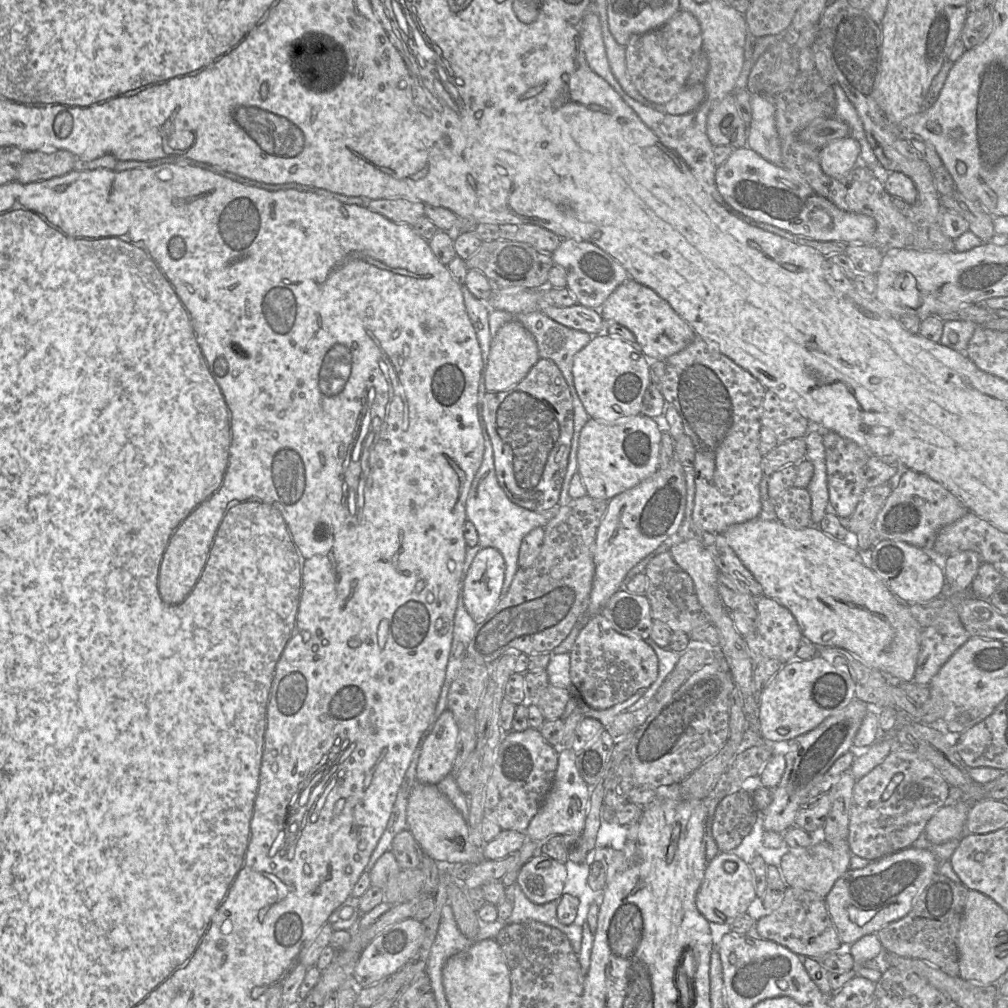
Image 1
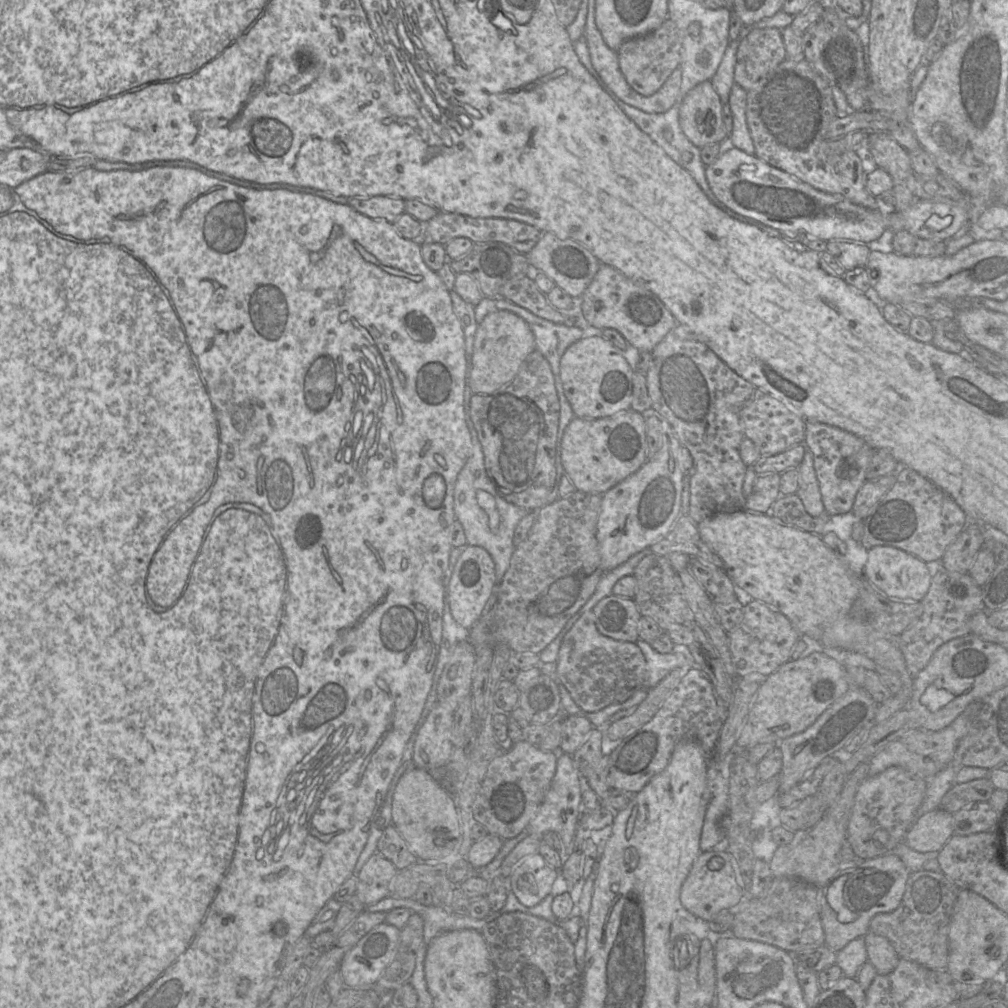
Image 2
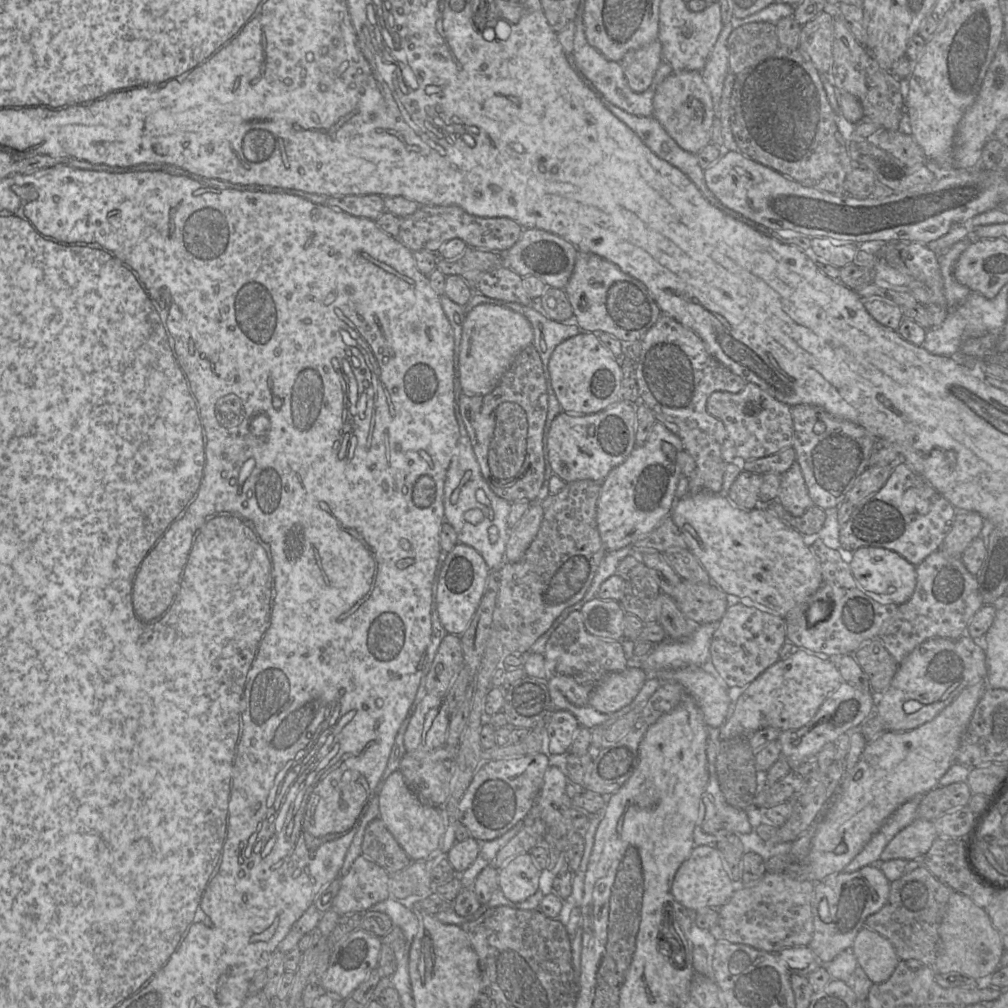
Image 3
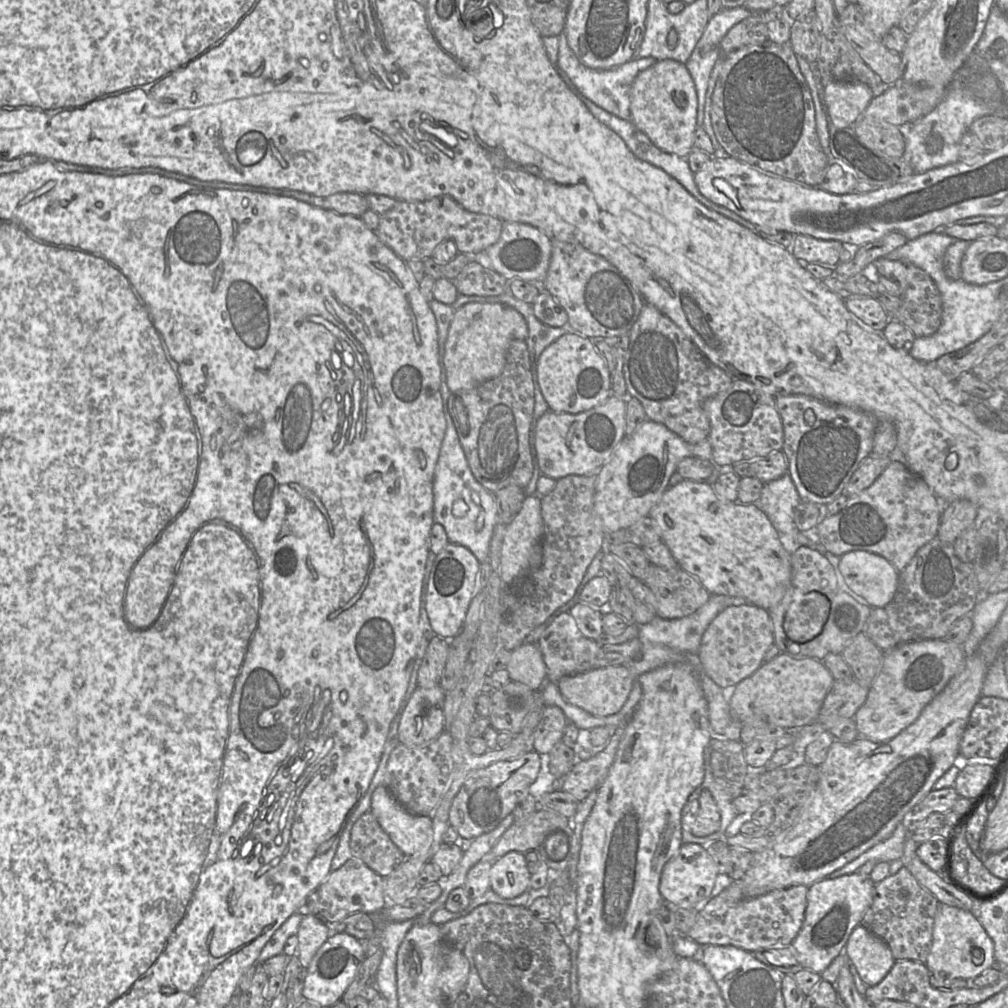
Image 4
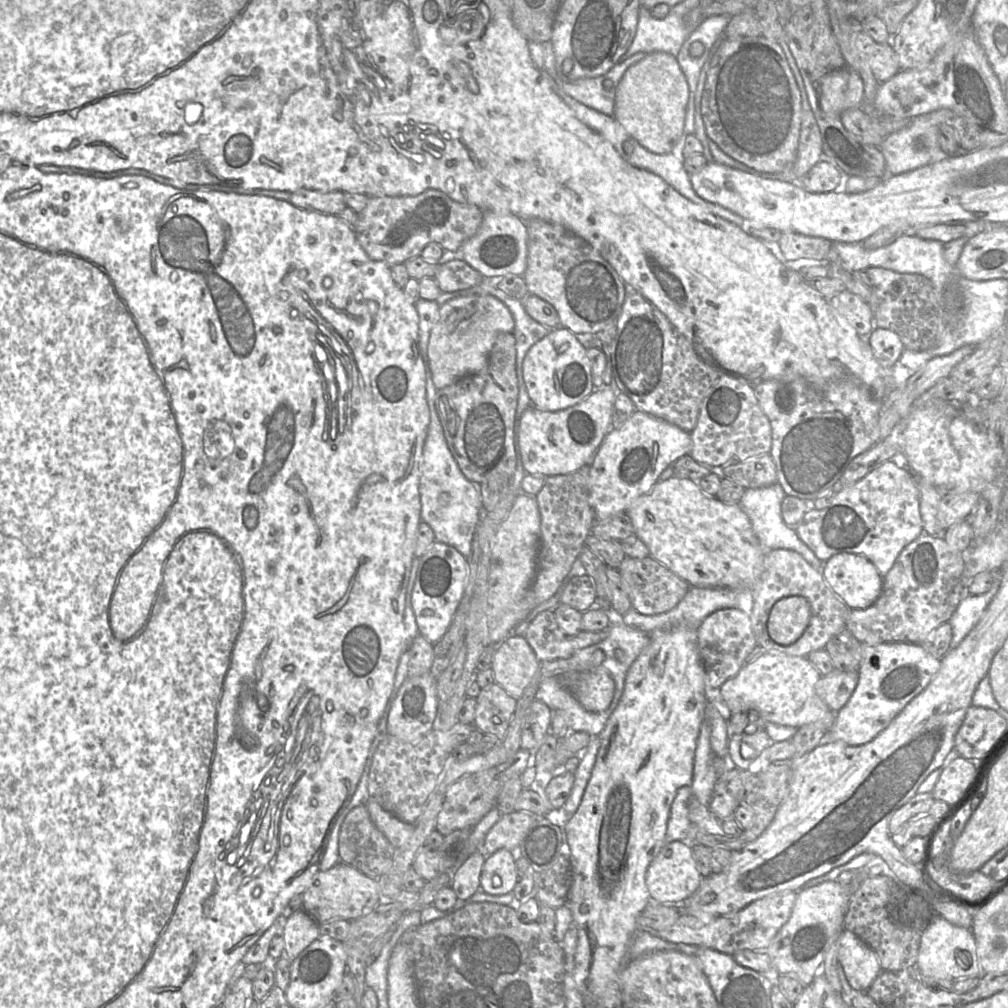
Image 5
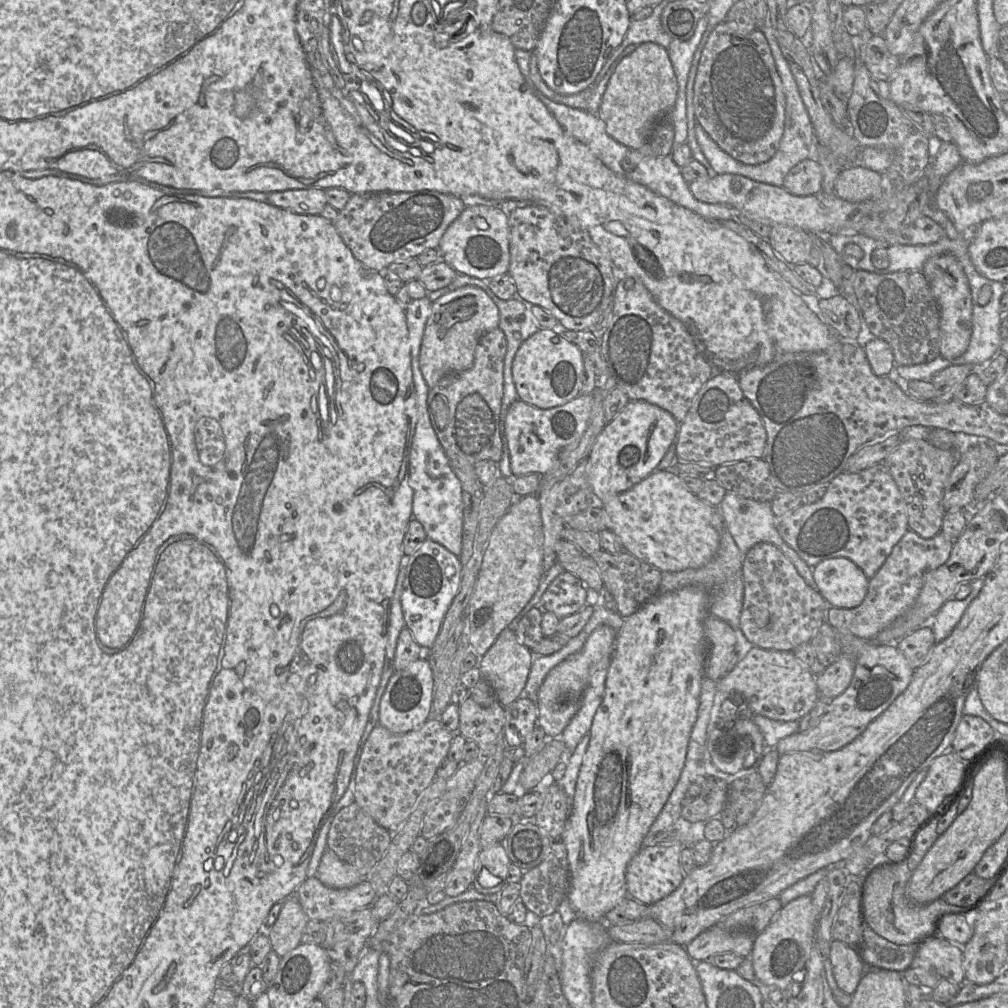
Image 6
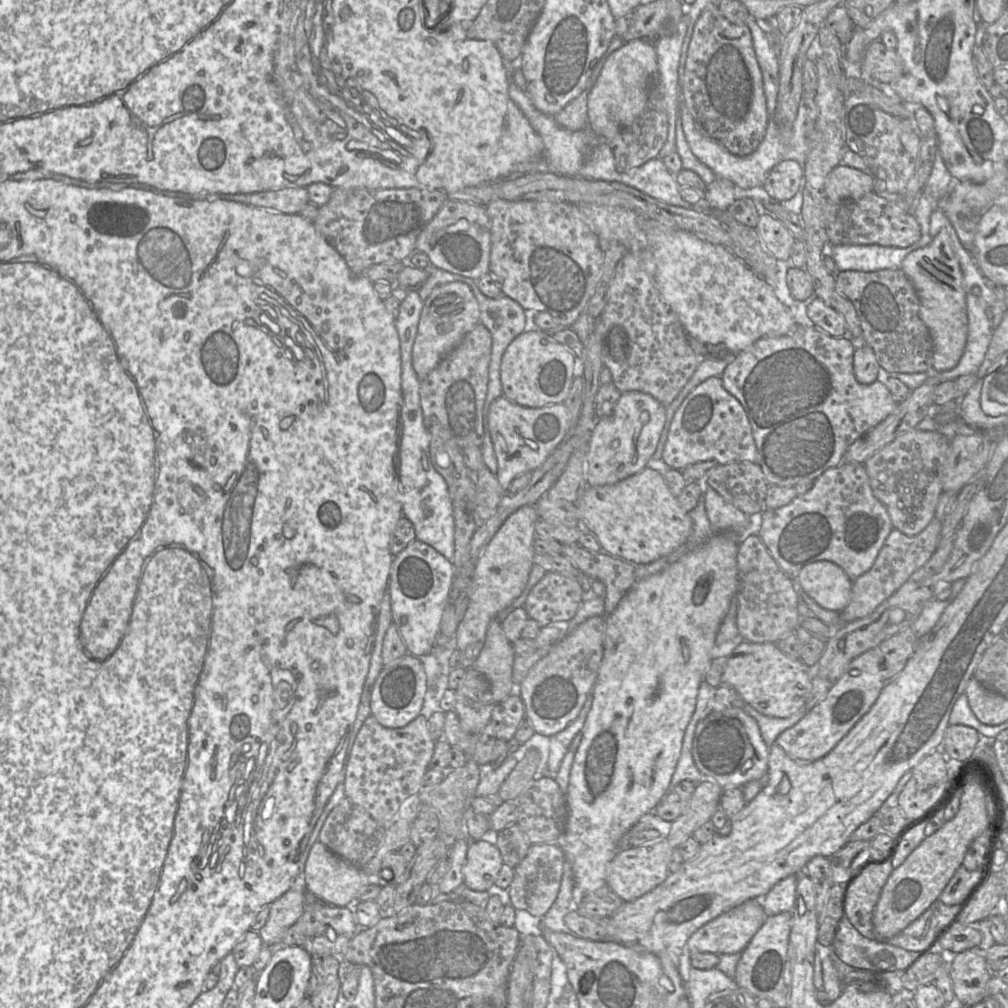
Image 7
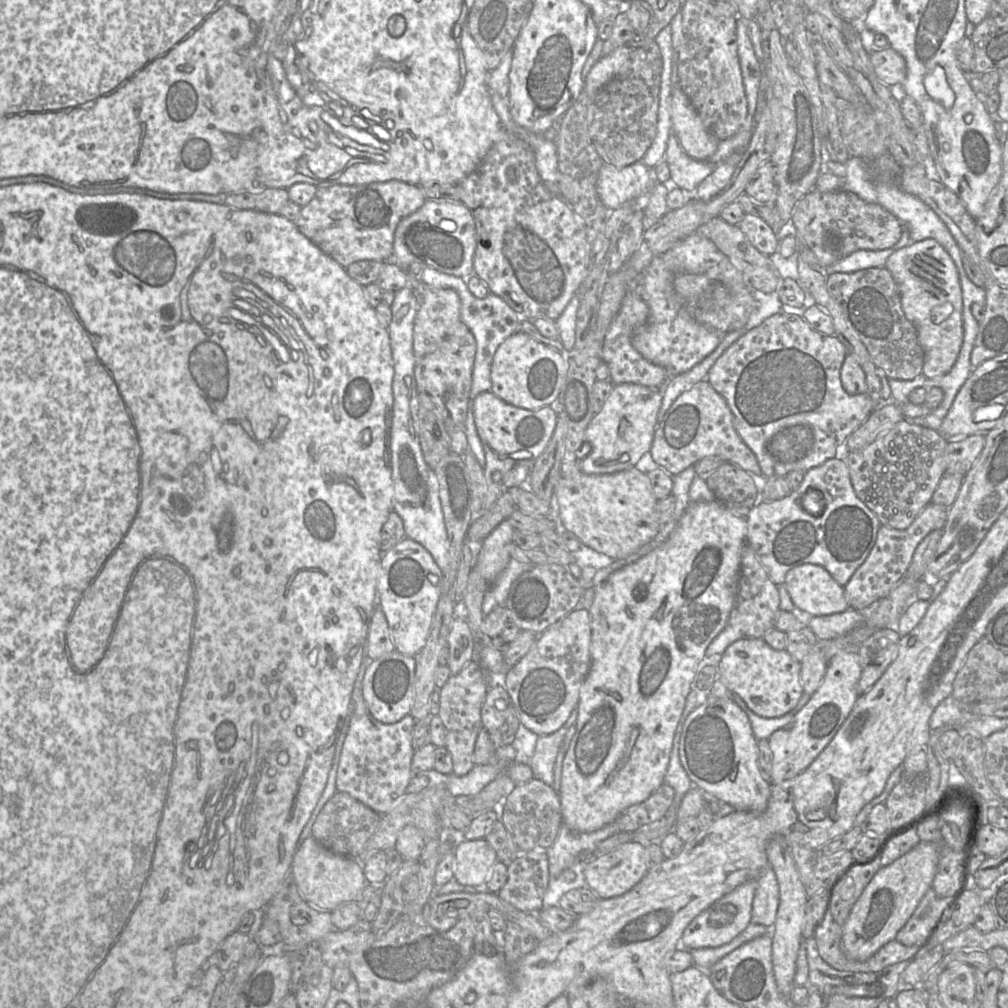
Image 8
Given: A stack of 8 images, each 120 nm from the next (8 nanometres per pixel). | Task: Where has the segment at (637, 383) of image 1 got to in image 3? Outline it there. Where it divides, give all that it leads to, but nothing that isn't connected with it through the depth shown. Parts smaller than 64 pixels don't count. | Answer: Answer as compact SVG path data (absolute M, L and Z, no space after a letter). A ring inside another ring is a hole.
M582 332L556 346L548 362L551 386L563 412L593 414L621 401L622 370L617 359L592 332Z

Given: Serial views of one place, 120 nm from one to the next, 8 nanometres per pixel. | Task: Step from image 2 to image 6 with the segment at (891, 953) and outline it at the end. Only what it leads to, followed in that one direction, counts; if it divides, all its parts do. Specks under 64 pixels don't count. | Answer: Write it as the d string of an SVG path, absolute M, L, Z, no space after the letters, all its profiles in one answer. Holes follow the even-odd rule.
M833 940L828 959L838 987L852 995L868 969L859 954L858 947Z

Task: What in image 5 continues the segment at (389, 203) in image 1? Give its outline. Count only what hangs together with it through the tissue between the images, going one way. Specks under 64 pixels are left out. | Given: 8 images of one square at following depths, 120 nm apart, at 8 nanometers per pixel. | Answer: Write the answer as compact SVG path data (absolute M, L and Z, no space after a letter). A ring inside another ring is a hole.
M300 189L292 192L288 201L301 209L337 216L347 207L343 191Z

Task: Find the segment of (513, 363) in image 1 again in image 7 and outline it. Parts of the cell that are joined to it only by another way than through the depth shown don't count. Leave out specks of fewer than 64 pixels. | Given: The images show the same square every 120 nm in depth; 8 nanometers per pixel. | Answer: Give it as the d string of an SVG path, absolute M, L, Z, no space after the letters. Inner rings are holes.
M451 282L436 287L430 296L424 301L420 315L418 331L413 345L413 368L420 380L424 379L471 331L480 323L480 311L478 302L471 288L463 282Z

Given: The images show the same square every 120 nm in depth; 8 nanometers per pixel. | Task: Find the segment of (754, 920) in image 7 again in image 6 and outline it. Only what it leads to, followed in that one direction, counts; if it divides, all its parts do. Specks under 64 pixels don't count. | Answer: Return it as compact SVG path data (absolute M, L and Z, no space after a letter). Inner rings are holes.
M716 924L697 935L685 948L693 961L706 960L714 954L724 952L749 958L754 936L750 931L728 931Z

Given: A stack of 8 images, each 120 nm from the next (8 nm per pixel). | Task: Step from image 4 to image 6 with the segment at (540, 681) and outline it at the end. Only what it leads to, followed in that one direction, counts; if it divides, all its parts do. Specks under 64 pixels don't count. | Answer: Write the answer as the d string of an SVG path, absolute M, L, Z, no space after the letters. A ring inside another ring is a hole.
M505 628L482 656L479 669L494 691L497 701L507 706L522 696L533 660L531 650L520 644L514 632Z

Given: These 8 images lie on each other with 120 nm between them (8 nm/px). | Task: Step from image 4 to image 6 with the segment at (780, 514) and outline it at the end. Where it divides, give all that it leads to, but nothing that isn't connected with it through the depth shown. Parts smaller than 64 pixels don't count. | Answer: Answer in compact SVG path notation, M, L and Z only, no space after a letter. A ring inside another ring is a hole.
M727 492L717 508L722 516L724 529L730 533L742 553L746 554L748 550L760 542L773 544L792 562L805 583L811 588L816 589L812 567L808 566L781 538L776 528L776 517L772 512L770 502L758 502L733 492Z

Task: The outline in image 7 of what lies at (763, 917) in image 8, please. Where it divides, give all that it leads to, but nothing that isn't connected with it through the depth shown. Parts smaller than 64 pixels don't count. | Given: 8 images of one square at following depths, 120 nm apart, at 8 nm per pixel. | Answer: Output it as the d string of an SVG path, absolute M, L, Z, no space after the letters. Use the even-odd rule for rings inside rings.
M796 875L781 879L761 898L761 907L766 917L790 911L793 908L797 879Z

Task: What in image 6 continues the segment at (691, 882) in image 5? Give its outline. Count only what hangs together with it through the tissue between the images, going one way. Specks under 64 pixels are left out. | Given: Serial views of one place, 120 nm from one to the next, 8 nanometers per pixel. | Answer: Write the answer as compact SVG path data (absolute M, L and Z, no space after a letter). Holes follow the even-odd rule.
M683 845L643 846L626 869L628 896L645 905L653 904L673 892L683 881L679 858Z

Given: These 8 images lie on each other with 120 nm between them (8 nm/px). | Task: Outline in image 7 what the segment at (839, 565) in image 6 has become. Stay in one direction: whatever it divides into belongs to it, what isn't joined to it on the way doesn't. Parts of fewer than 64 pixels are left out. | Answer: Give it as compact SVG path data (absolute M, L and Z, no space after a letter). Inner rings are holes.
M821 560L805 565L798 581L803 591L824 609L841 612L850 602L852 581L833 562Z

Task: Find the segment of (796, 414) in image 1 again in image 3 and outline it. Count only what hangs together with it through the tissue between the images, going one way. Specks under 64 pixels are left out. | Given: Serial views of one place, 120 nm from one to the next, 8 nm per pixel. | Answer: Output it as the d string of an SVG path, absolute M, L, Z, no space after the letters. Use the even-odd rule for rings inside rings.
M746 383L738 393L712 393L707 399L706 410L723 423L727 439L732 442L736 459L740 459L741 463L792 447L794 427L790 407L777 401L755 384Z

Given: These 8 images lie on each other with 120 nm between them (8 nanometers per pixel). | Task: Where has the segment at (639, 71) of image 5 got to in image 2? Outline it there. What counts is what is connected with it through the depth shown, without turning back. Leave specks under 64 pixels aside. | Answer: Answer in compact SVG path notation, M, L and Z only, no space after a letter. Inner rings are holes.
M704 81L690 90L679 106L679 124L696 147L727 141L723 106L711 81Z

